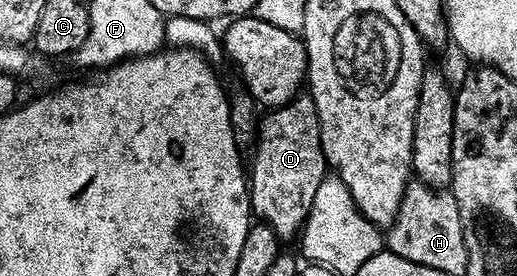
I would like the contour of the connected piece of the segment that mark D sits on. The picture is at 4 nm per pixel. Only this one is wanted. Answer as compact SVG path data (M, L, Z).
M308 94L296 96L281 108L271 109L267 115L265 120L263 117L259 121L256 143L251 153L253 156L252 168L250 164L250 208L255 215L256 212L260 215L257 217L263 223L272 227L280 241L288 242L291 236L299 237L307 225L308 215L318 194L318 186L322 186L326 175L326 161L320 141L320 119L316 113L316 103Z

